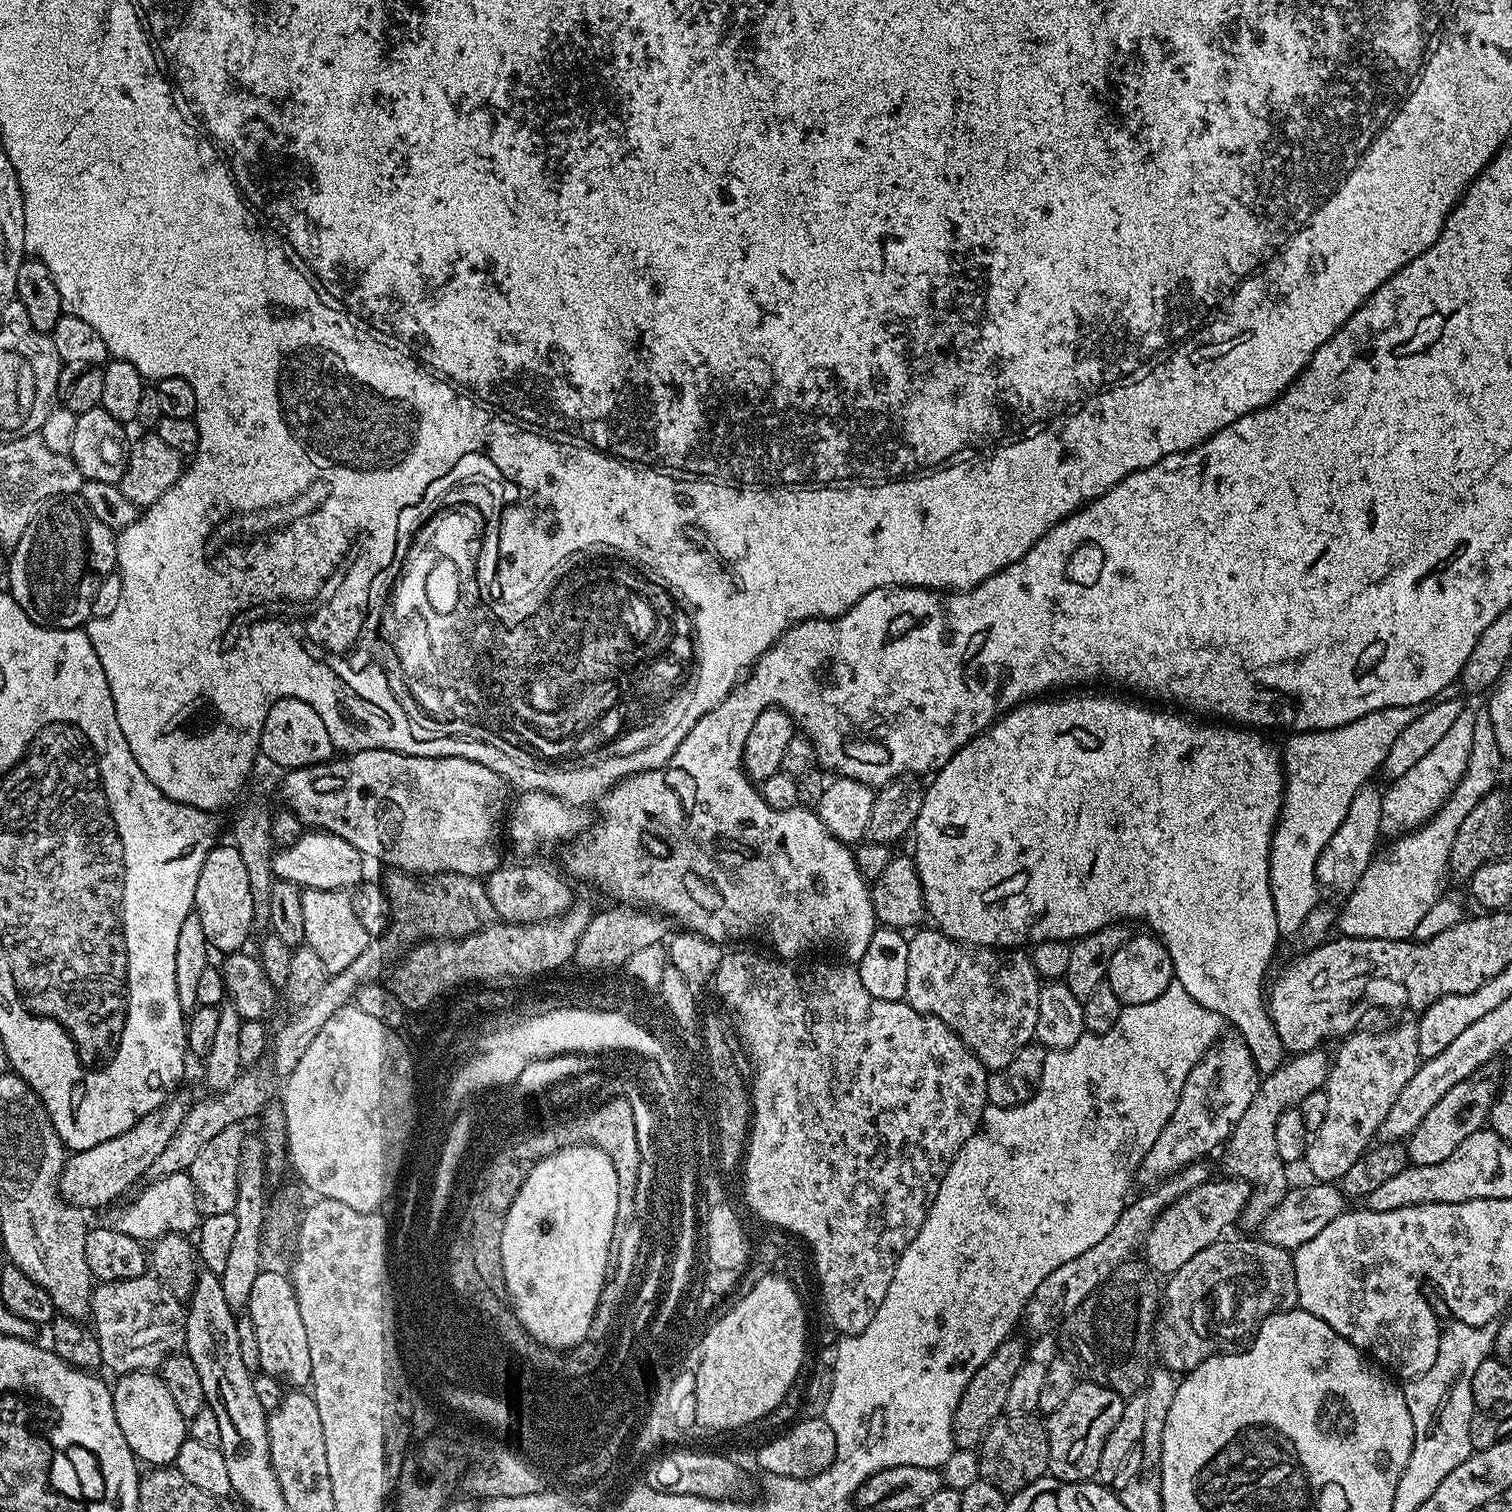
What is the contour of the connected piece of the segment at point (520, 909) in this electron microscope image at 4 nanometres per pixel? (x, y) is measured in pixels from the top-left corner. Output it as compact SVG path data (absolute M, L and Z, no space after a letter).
M498 866L484 885L493 913L507 923L534 924L555 919L573 905L571 888L552 871L540 866Z

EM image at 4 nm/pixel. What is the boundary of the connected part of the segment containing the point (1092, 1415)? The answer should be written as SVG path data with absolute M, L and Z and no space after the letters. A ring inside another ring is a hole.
M1077 1383L1076 1388L1070 1390L1070 1398L1066 1398L1066 1402L1062 1402L1062 1406L1058 1406L1058 1410L1054 1410L1046 1420L1050 1446L1048 1475L1071 1484L1091 1481L1098 1470L1098 1458L1102 1458L1102 1446L1106 1446L1110 1430L1114 1430L1118 1418L1122 1418L1124 1401L1125 1397L1106 1386Z

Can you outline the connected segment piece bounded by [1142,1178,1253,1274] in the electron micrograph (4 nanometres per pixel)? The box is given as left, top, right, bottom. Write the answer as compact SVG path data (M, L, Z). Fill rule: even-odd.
M1209 1178L1205 1184L1194 1186L1194 1190L1182 1194L1168 1205L1149 1226L1142 1241L1142 1256L1153 1272L1177 1272L1182 1266L1186 1266L1186 1262L1190 1262L1190 1258L1194 1258L1194 1254L1198 1254L1198 1250L1206 1250L1206 1246L1210 1246L1227 1233L1224 1231L1235 1220L1239 1221L1243 1217L1244 1207L1252 1197L1252 1185L1239 1178L1223 1179Z

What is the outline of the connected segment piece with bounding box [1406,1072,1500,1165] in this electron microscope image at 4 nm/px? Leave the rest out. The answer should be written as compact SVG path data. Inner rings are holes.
M1477 1072L1455 1084L1445 1096L1428 1111L1420 1125L1406 1142L1409 1161L1416 1165L1434 1165L1448 1158L1472 1134L1481 1131L1491 1117L1491 1110L1499 1093L1499 1081L1484 1072Z

